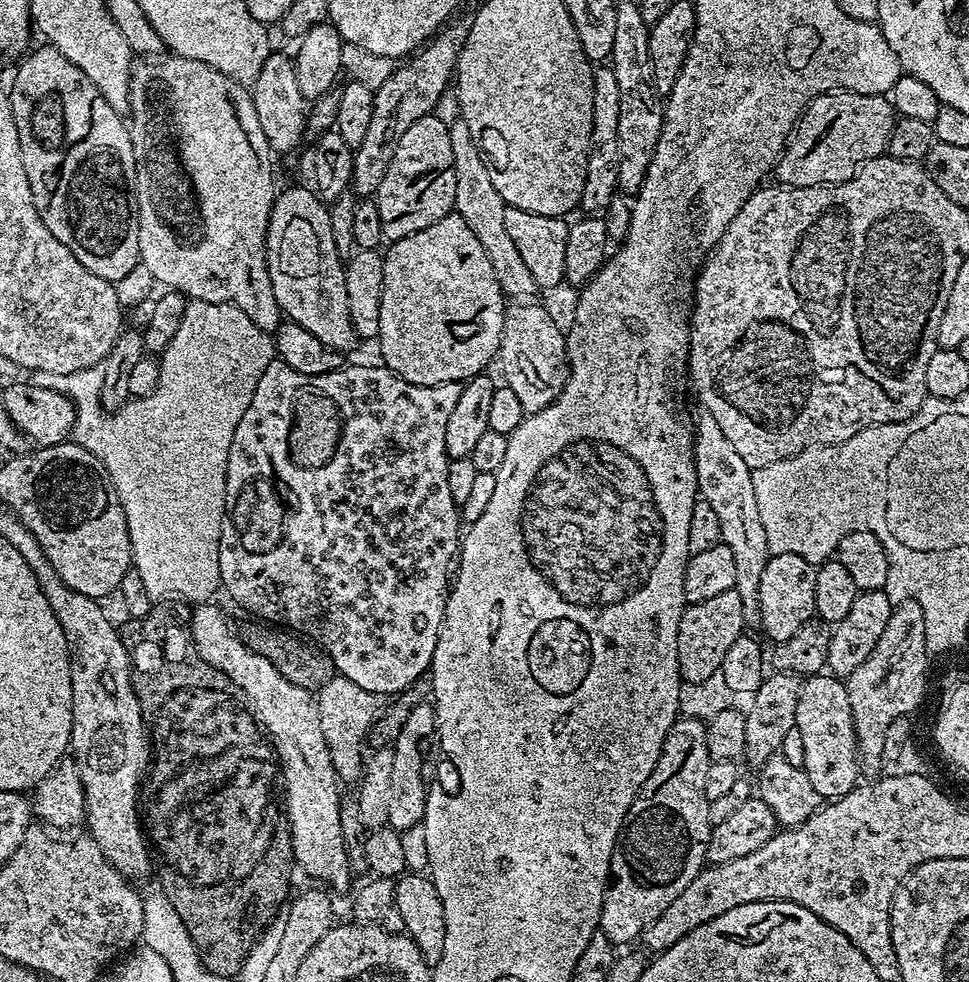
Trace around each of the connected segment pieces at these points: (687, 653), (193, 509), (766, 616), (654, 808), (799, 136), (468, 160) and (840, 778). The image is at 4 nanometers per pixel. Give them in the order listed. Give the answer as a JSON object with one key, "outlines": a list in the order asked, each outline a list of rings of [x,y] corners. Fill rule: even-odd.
{"outlines":[[[[735,588],[718,594],[718,598],[708,598],[706,602],[687,605],[678,622],[678,666],[683,683],[706,682],[714,673],[720,671],[722,658],[730,651],[733,642],[745,635],[746,621],[742,598]]],[[[201,300],[191,301],[184,309],[178,330],[172,336],[172,341],[165,346],[159,357],[160,377],[156,389],[148,396],[129,399],[123,408],[107,412],[100,405],[100,389],[95,383],[87,384],[81,373],[75,372],[69,376],[57,376],[54,387],[57,392],[63,392],[76,405],[76,420],[72,423],[71,439],[80,444],[90,454],[94,454],[104,465],[116,497],[120,500],[122,510],[126,514],[126,526],[130,534],[132,547],[132,563],[138,578],[142,578],[142,586],[146,586],[146,594],[153,598],[159,596],[181,596],[191,602],[208,602],[212,595],[221,591],[220,567],[218,566],[218,546],[220,545],[220,527],[224,517],[224,503],[226,502],[226,462],[230,454],[230,442],[234,442],[234,430],[238,430],[238,422],[242,422],[242,414],[246,414],[246,406],[250,406],[250,398],[254,398],[254,386],[258,386],[258,378],[262,378],[262,370],[270,366],[274,358],[274,340],[267,332],[263,332],[242,310],[232,304],[211,304]]],[[[798,554],[769,555],[766,570],[762,570],[762,582],[758,584],[760,623],[773,645],[786,642],[806,622],[816,616],[817,565],[798,558]]],[[[677,718],[674,726],[666,734],[666,742],[662,746],[662,754],[642,790],[636,795],[636,801],[630,806],[628,819],[620,832],[620,841],[612,855],[611,883],[604,891],[602,914],[599,931],[610,938],[613,946],[628,944],[631,940],[639,941],[642,933],[660,917],[694,882],[694,878],[706,867],[708,843],[712,837],[713,822],[710,818],[712,801],[706,798],[706,770],[710,770],[712,759],[706,750],[707,723],[691,718]]],[[[827,92],[816,96],[805,108],[795,129],[776,161],[774,176],[779,183],[793,188],[809,188],[819,184],[841,184],[856,175],[866,162],[885,155],[888,151],[888,139],[892,136],[892,127],[898,117],[891,99],[887,95],[858,94],[857,92]]],[[[458,119],[448,125],[448,133],[450,147],[454,150],[454,210],[462,218],[466,218],[466,226],[470,226],[478,242],[482,242],[482,250],[486,250],[486,258],[490,258],[494,278],[498,278],[498,286],[505,297],[512,302],[531,301],[535,297],[532,295],[537,295],[538,292],[536,283],[534,278],[530,278],[530,270],[522,263],[510,234],[506,234],[506,205],[502,194],[494,190],[494,182],[490,182],[486,162],[474,138],[470,138],[470,126],[466,126],[464,120]]],[[[821,674],[809,676],[801,683],[795,728],[802,734],[802,742],[806,745],[803,769],[821,798],[839,798],[857,787],[862,761],[856,747],[856,726],[843,679]]]]}

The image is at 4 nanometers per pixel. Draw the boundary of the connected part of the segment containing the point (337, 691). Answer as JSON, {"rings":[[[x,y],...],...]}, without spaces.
{"rings":[[[339,674],[325,679],[320,692],[315,693],[318,706],[318,722],[322,722],[322,738],[326,738],[326,746],[330,750],[330,758],[334,762],[334,770],[341,781],[359,781],[362,775],[362,752],[365,747],[371,726],[382,713],[382,700],[370,690],[362,690],[362,686],[350,682],[350,678]]]}

